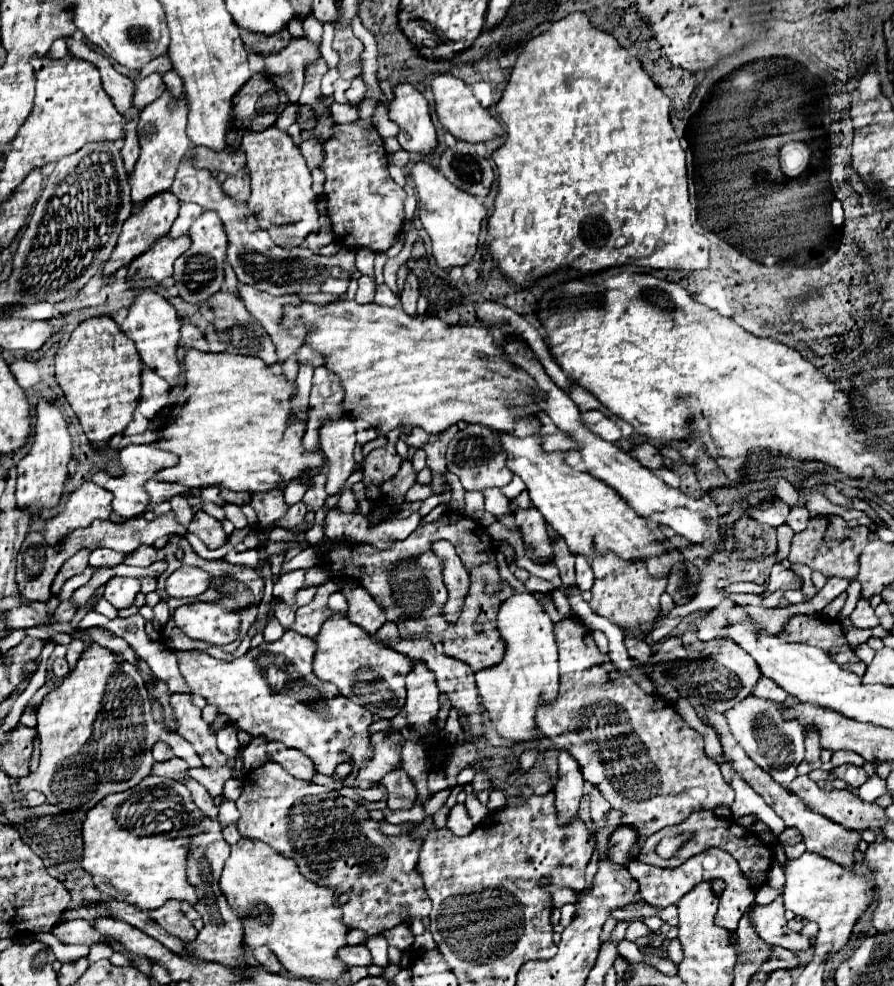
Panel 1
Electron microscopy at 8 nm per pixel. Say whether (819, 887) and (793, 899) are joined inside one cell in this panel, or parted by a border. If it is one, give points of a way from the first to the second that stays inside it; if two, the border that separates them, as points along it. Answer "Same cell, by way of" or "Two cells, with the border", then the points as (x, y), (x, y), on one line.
Same cell, by way of (806, 891)

